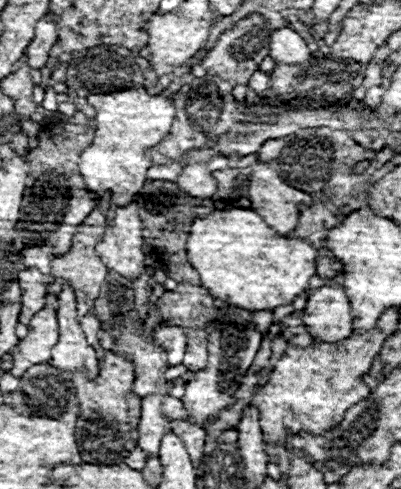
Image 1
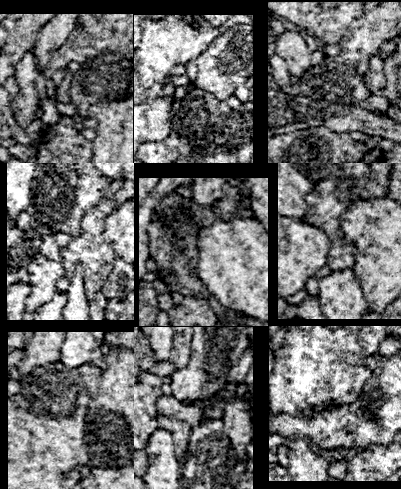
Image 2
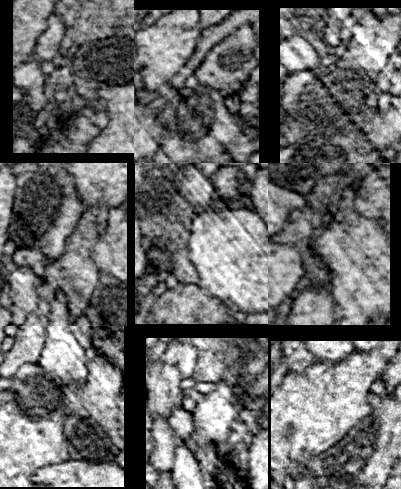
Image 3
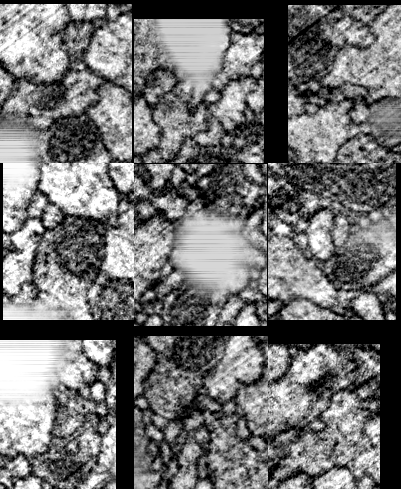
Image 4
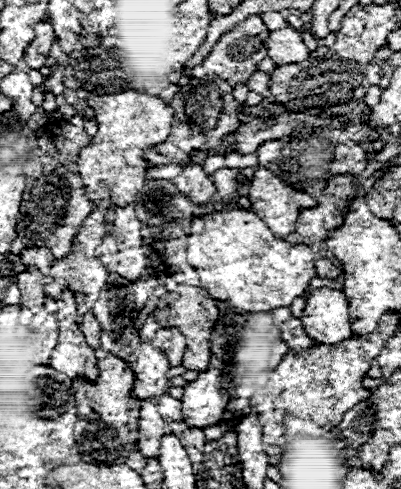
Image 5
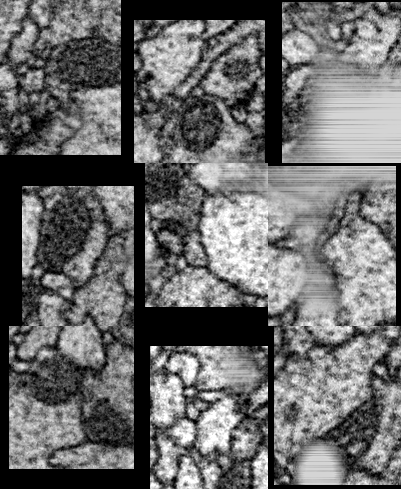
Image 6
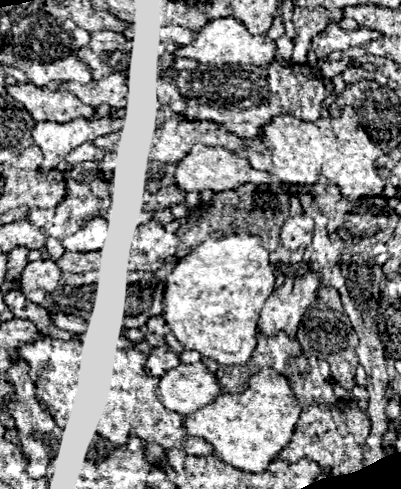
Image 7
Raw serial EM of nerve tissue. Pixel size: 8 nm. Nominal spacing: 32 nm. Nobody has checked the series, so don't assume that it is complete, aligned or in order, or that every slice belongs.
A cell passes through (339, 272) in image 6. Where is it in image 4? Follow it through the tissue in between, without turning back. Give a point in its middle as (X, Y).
(24, 27)

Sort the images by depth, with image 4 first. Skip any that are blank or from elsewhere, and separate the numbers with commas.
4, 2, 7, 1, 5, 3, 6

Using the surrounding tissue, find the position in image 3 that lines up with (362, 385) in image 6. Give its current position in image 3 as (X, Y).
(359, 403)

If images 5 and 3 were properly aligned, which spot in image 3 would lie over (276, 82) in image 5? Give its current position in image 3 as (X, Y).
(288, 90)

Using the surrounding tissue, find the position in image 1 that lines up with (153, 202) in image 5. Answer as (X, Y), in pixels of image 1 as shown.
(153, 202)

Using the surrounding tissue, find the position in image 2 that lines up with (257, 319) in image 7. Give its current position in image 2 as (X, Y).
(288, 221)

